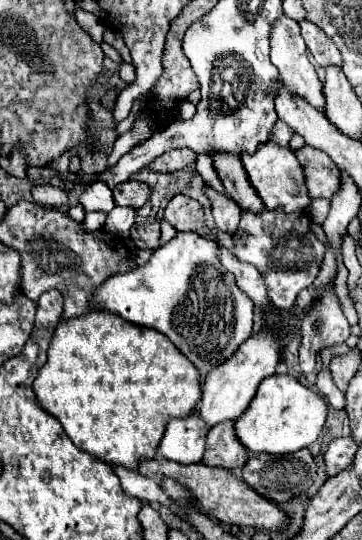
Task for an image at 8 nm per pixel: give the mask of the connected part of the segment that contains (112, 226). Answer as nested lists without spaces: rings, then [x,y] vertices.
[[[116,206],[114,210],[108,212],[106,222],[104,222],[104,230],[110,234],[118,234],[118,236],[128,236],[130,234],[130,226],[134,224],[136,218],[136,208],[122,208]]]

